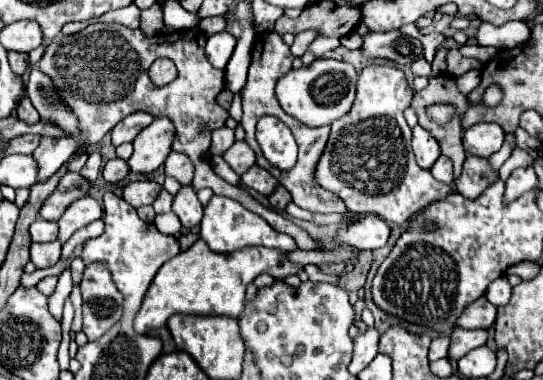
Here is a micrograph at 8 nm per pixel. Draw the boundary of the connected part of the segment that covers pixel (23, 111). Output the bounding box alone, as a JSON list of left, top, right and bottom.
[16,96,40,124]

